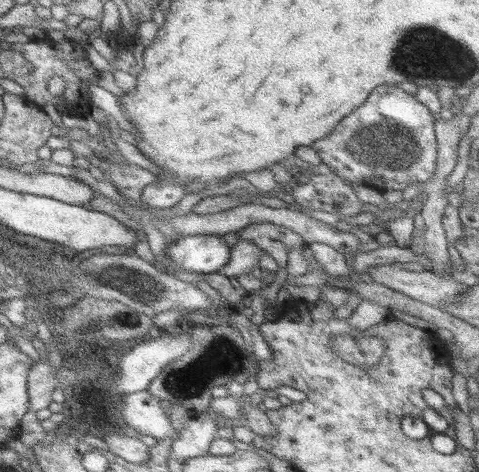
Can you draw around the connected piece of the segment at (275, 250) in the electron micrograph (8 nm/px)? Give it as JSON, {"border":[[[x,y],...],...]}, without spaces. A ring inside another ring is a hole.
{"border":[[[269,222],[265,224],[251,223],[239,231],[238,240],[247,240],[251,244],[257,244],[277,262],[279,268],[286,268],[288,249],[281,242],[281,233],[283,233],[281,227],[275,224],[269,224]]]}

